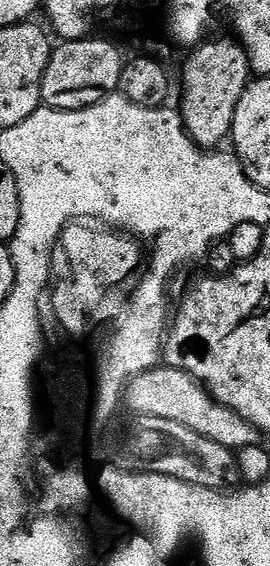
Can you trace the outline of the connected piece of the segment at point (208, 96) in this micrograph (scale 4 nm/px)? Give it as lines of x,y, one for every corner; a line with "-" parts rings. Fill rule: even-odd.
205,39
191,50
184,65
184,86
180,89
178,112
184,121
184,129
201,149
209,151
229,140
234,111
238,111
238,99
250,84
248,54
239,40
212,41

